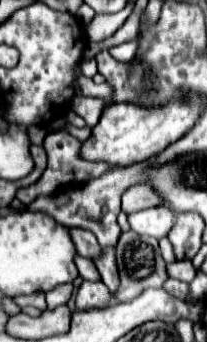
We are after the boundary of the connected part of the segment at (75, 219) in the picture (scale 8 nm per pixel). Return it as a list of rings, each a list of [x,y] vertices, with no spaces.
[[[145,161],[137,163],[133,167],[123,167],[123,169],[109,169],[107,173],[103,173],[101,177],[89,181],[83,189],[75,189],[63,195],[55,195],[55,197],[37,197],[27,209],[29,211],[45,211],[49,215],[53,215],[53,219],[57,219],[59,223],[67,225],[67,227],[83,227],[95,233],[99,245],[105,247],[115,247],[121,235],[121,227],[117,223],[117,215],[121,213],[121,195],[125,193],[125,189],[139,185],[139,183],[147,183],[145,175]]]

